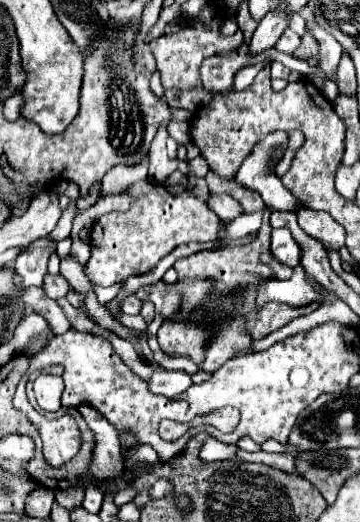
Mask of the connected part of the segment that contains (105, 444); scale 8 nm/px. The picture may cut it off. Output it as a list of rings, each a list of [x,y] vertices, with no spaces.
[[[79,404],[77,408],[83,418],[87,420],[89,428],[95,432],[95,458],[93,458],[93,468],[89,468],[89,474],[97,476],[97,480],[107,480],[113,474],[121,472],[123,468],[123,456],[121,456],[121,446],[119,446],[119,434],[115,432],[113,424],[107,424],[91,404]]]

